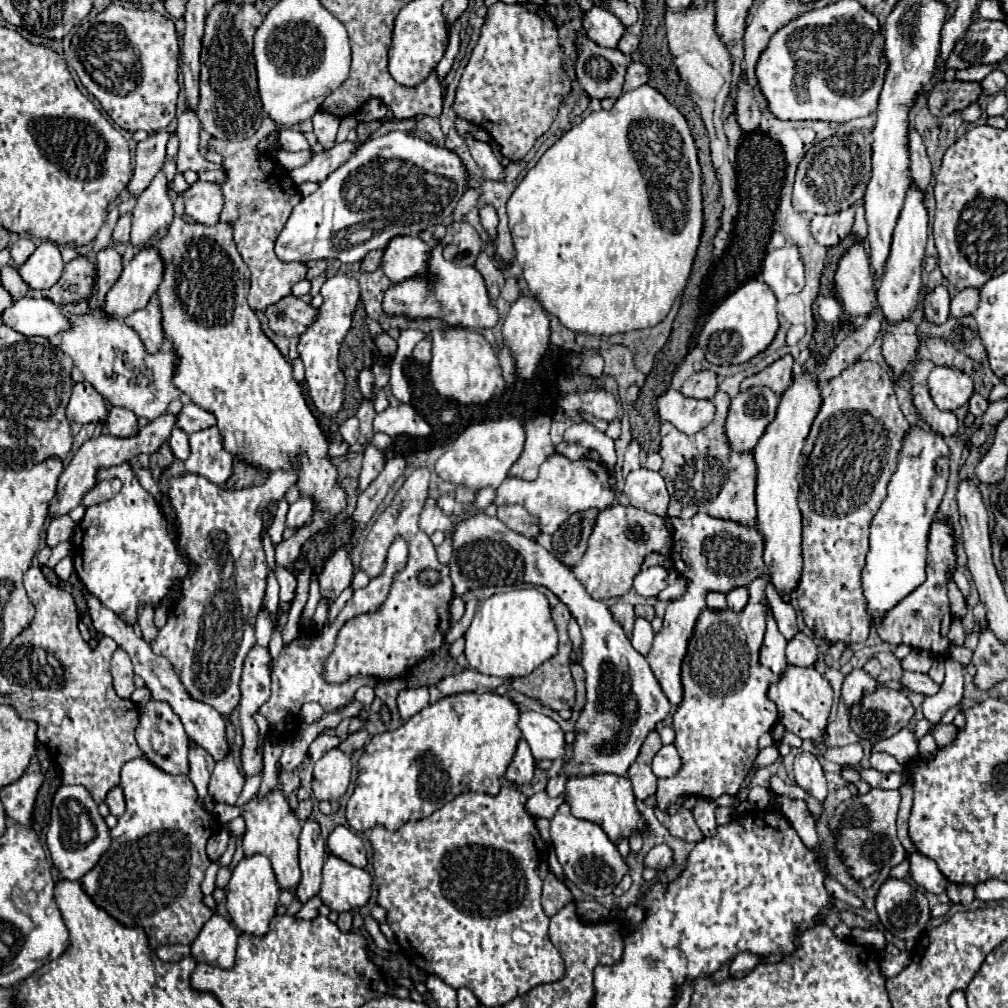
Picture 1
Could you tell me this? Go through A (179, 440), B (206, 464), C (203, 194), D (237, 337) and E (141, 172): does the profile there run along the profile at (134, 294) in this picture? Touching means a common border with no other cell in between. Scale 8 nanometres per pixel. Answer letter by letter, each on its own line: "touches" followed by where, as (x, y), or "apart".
A: apart
B: apart
C: apart
D: touches (164, 265)
E: apart

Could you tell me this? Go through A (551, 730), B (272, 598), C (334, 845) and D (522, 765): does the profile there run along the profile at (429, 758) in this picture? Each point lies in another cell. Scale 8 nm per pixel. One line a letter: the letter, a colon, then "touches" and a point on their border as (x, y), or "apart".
A: touches (517, 724)
B: apart
C: touches (354, 830)
D: touches (511, 759)

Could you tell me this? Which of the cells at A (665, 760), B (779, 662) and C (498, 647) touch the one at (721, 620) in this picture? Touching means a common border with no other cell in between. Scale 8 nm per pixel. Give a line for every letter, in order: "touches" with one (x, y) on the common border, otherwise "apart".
A: touches (680, 766)
B: touches (760, 648)
C: apart

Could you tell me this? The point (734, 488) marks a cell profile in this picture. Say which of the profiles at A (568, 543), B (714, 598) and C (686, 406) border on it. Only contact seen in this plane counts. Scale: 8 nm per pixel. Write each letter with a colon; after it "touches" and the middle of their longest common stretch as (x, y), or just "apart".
A: apart
B: apart
C: touches (697, 431)

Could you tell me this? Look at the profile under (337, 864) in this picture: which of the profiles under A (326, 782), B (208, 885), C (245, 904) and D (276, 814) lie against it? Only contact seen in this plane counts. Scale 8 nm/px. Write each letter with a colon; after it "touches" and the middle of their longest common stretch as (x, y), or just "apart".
A: apart
B: apart
C: apart
D: apart

